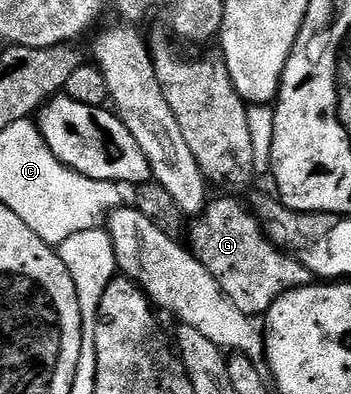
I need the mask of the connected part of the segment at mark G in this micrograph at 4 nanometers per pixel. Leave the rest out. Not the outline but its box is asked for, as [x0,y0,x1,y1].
[187,199,311,317]

